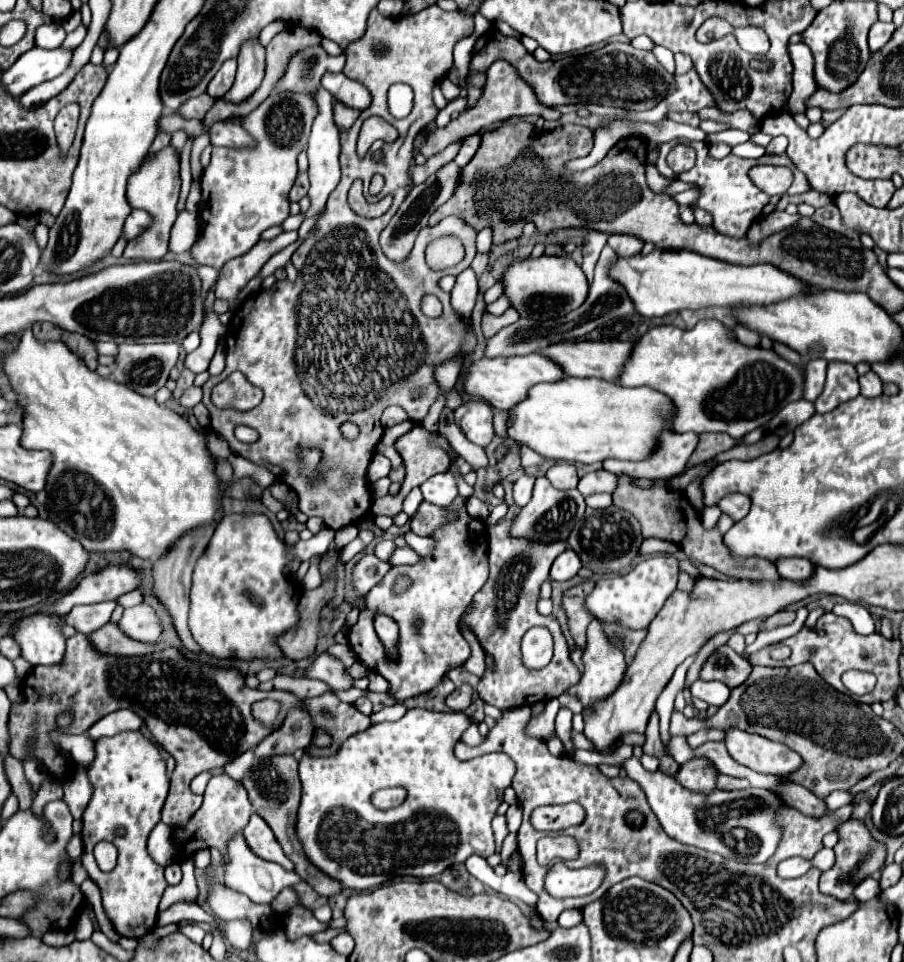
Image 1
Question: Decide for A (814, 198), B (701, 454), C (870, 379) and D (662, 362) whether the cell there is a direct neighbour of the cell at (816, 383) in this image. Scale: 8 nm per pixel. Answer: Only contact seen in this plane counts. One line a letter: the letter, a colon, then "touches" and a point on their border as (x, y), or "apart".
A: apart
B: apart
C: apart
D: touches (803, 382)

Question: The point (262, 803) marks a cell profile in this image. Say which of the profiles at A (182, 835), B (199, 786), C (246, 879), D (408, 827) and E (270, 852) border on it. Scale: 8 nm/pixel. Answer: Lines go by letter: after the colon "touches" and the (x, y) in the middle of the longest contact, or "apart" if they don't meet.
A: touches (247, 796)
B: apart
C: touches (298, 875)
D: touches (300, 841)
E: touches (275, 838)

